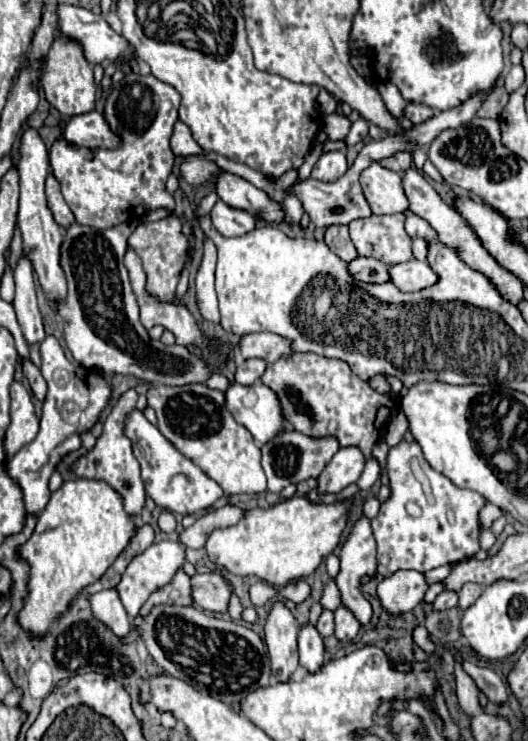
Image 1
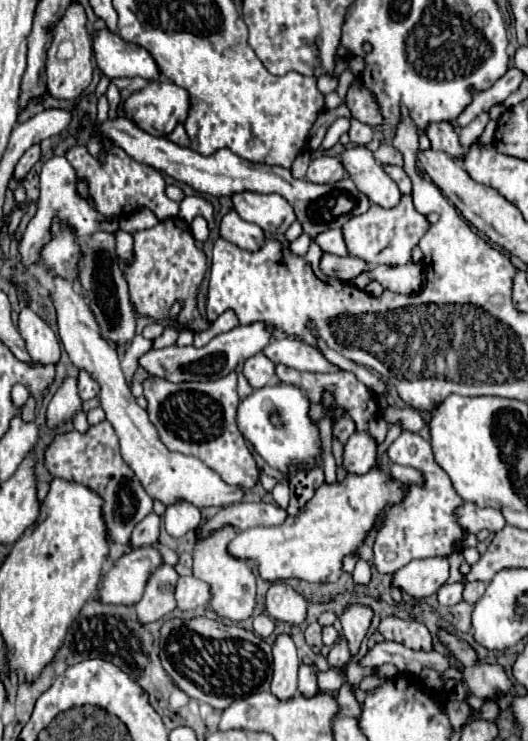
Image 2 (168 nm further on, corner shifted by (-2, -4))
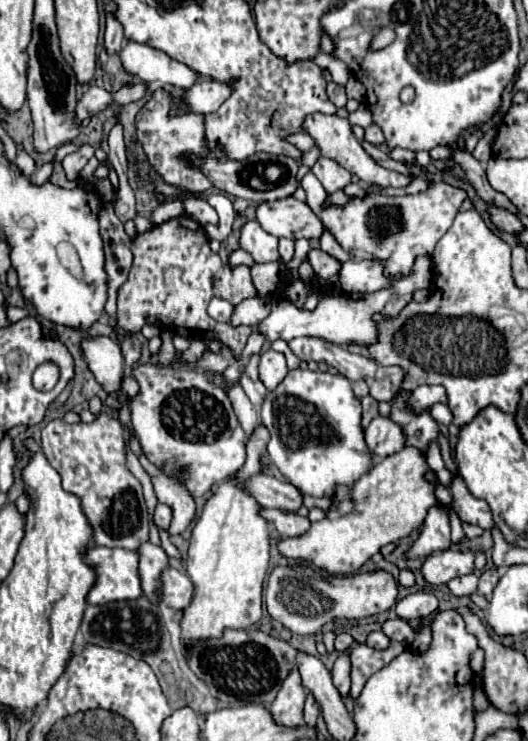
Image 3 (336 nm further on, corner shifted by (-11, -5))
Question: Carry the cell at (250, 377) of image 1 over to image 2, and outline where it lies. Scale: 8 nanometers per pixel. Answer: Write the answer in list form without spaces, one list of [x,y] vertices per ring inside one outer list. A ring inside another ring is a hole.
[[[256,353],[244,363],[244,375],[254,389],[260,389],[272,381],[274,363],[264,353]]]

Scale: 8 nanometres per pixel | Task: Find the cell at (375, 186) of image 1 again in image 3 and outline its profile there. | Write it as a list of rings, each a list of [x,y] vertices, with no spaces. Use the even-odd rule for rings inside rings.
[[[311,114],[307,116],[307,122],[303,124],[305,132],[313,136],[313,140],[317,142],[317,146],[321,148],[321,154],[327,156],[327,158],[333,158],[337,160],[343,168],[347,168],[351,174],[359,176],[359,180],[367,186],[379,186],[379,188],[385,188],[385,186],[393,186],[393,188],[403,188],[411,182],[411,178],[403,176],[403,174],[397,174],[393,170],[385,170],[383,166],[379,166],[365,150],[363,146],[357,142],[357,138],[353,136],[351,132],[351,124],[345,120],[345,118],[339,118],[337,114],[335,116],[327,116],[327,114]]]

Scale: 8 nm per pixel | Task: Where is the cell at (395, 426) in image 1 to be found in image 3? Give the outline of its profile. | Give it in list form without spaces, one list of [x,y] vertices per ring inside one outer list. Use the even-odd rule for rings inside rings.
[[[437,402],[437,404],[431,406],[431,416],[433,416],[439,424],[445,424],[445,426],[449,426],[449,422],[451,422],[451,412],[449,412],[447,406],[441,404],[441,402]]]

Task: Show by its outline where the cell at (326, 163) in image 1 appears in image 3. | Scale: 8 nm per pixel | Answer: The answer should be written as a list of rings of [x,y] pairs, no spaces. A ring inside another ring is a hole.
[[[319,158],[315,162],[315,166],[311,168],[311,172],[319,178],[319,182],[323,184],[323,188],[331,194],[335,190],[345,188],[351,182],[351,172],[345,170],[343,166],[339,166],[335,160],[331,158]]]

